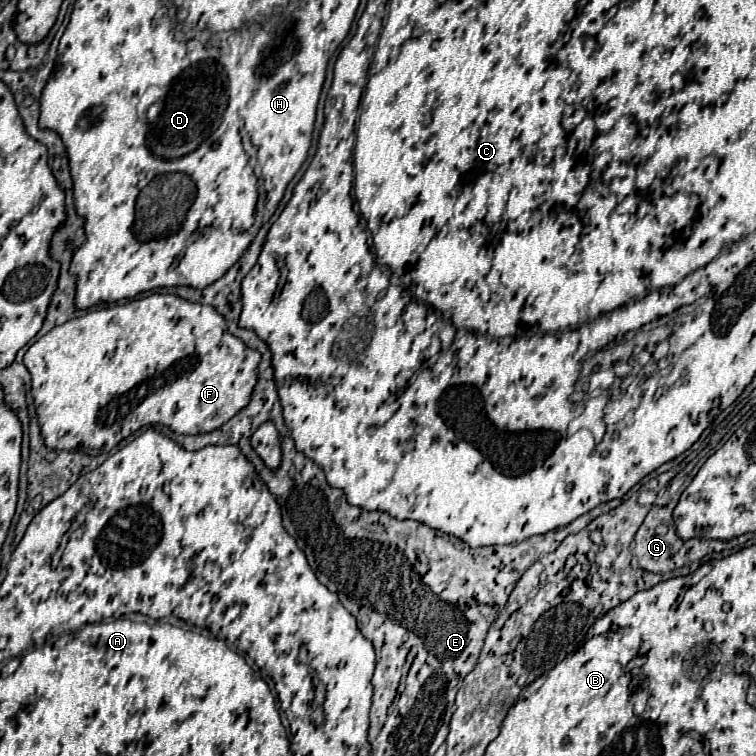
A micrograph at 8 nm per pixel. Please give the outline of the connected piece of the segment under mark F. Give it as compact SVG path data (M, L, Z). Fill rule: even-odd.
M152 294L152 296L146 296L146 300L140 298L140 300L122 304L122 306L92 310L80 318L72 318L60 326L54 326L46 336L36 340L24 354L24 364L34 378L32 396L34 396L38 422L40 422L42 438L44 438L46 446L54 448L54 450L78 450L78 452L86 452L90 456L110 452L122 438L134 434L136 430L140 430L146 424L166 424L168 428L172 428L178 434L204 434L204 432L220 428L230 416L234 416L234 412L238 412L238 408L246 406L246 400L250 400L250 392L256 384L258 362L260 362L260 354L256 350L248 348L242 340L238 340L236 336L232 336L228 332L228 326L226 326L226 320L222 314L218 314L212 306L194 304L194 302L188 302L174 294Z

